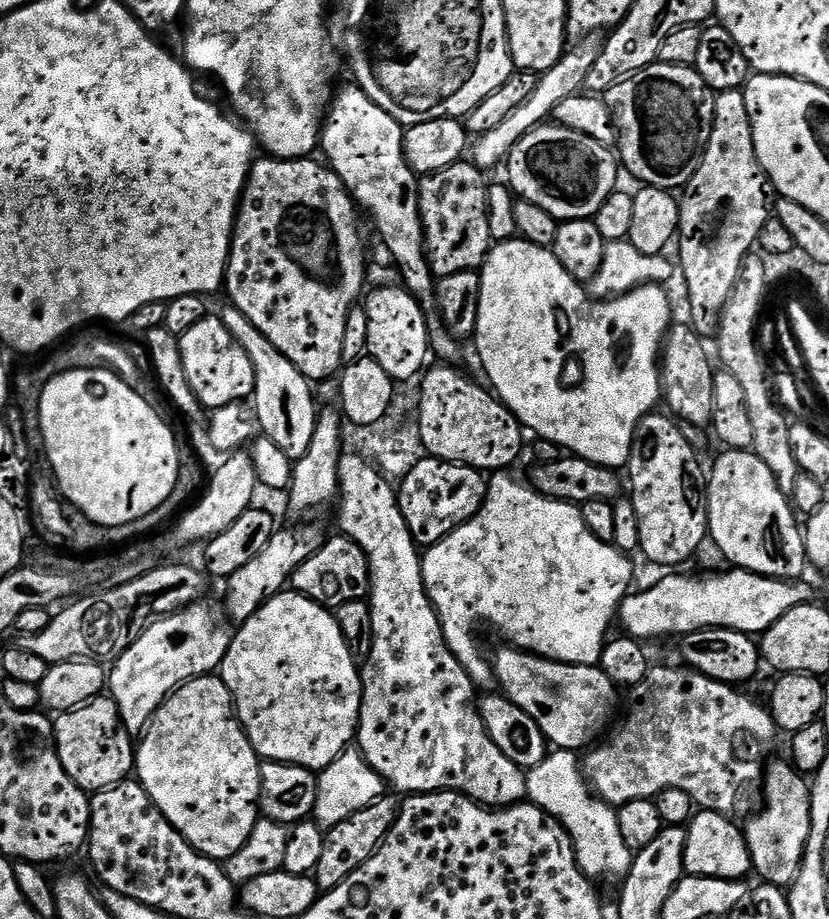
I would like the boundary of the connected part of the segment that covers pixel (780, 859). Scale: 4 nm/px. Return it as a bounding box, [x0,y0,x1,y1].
[742,759,812,889]

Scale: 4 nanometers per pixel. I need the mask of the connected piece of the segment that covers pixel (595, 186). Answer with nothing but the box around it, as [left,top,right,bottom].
[506,122,618,222]

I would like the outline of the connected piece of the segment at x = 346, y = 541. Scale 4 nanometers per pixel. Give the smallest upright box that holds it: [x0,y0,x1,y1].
[290,534,371,610]

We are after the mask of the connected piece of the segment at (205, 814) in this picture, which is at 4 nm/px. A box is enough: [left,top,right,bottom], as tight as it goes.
[134,674,262,862]

